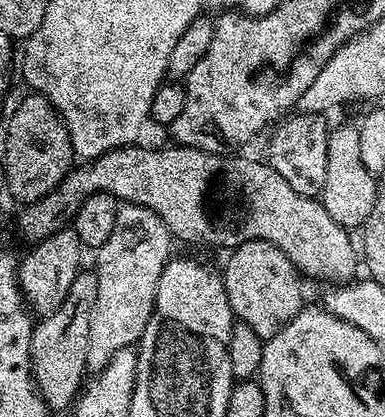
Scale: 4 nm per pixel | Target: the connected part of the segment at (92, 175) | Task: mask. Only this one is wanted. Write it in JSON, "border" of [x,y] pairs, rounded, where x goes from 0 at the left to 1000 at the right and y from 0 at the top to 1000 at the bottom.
{"border":[[[332,348],[327,353],[306,353],[291,362],[275,362],[270,372],[257,372],[247,381],[231,381],[187,398],[174,422],[169,422],[169,427],[117,472],[106,472],[91,487],[68,489],[68,494],[57,499],[60,508],[49,516],[49,554],[73,573],[73,585],[88,588],[112,573],[122,573],[138,559],[166,552],[166,547],[177,542],[179,528],[195,518],[200,501],[210,501],[210,492],[229,472],[249,468],[252,463],[273,463],[275,468],[299,470],[301,477],[317,482],[322,489],[384,496],[387,504],[395,504],[397,511],[413,516],[416,523],[423,525],[429,542],[457,576],[478,573],[486,583],[540,583],[548,592],[590,592],[587,597],[608,597],[636,578],[675,573],[678,578],[699,578],[709,588],[719,588],[719,597],[730,597],[730,607],[740,607],[740,616],[751,616],[756,633],[777,647],[779,662],[795,664],[800,671],[805,671],[803,667],[831,669],[834,676],[849,679],[839,683],[888,683],[909,679],[925,667],[922,647],[927,647],[930,640],[935,647],[938,621],[927,609],[925,585],[919,592],[919,588],[912,585],[909,568],[901,566],[909,564],[904,547],[875,540],[875,530],[865,530],[865,520],[855,520],[855,511],[844,511],[839,489],[826,475],[805,477],[782,463],[764,460],[751,441],[730,427],[730,415],[719,415],[719,405],[704,400],[701,388],[681,386],[683,391],[670,391],[662,381],[629,381],[621,367],[543,372],[532,362],[519,362],[514,353],[442,348],[444,353],[423,353],[416,362],[400,362],[392,353],[361,350],[364,348]]]}

